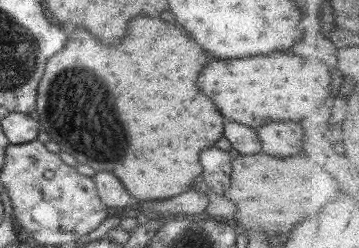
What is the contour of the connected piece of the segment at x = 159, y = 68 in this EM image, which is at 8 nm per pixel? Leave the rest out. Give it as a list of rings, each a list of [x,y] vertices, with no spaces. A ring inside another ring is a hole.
[[[132,18],[118,46],[104,46],[82,30],[80,36],[64,44],[62,52],[46,60],[33,108],[39,130],[58,144],[61,152],[73,156],[78,165],[90,166],[95,172],[112,172],[133,201],[157,201],[182,194],[193,185],[192,178],[200,174],[198,152],[222,136],[222,116],[196,88],[196,78],[204,62],[206,54],[176,24],[158,18]]]

